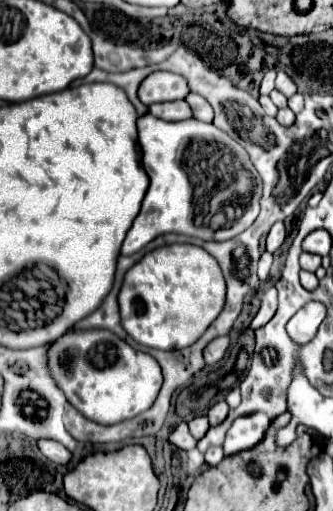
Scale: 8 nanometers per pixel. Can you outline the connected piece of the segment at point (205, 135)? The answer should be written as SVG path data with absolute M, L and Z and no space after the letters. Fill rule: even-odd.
M147 113L137 119L137 141L143 153L141 165L147 171L149 189L121 245L121 255L131 255L165 233L181 233L203 241L225 241L245 231L259 215L259 177L247 151L221 129L213 129L211 123L197 119L169 123ZM243 171L249 171L251 187L241 183ZM235 207L241 207L241 211L235 211Z

